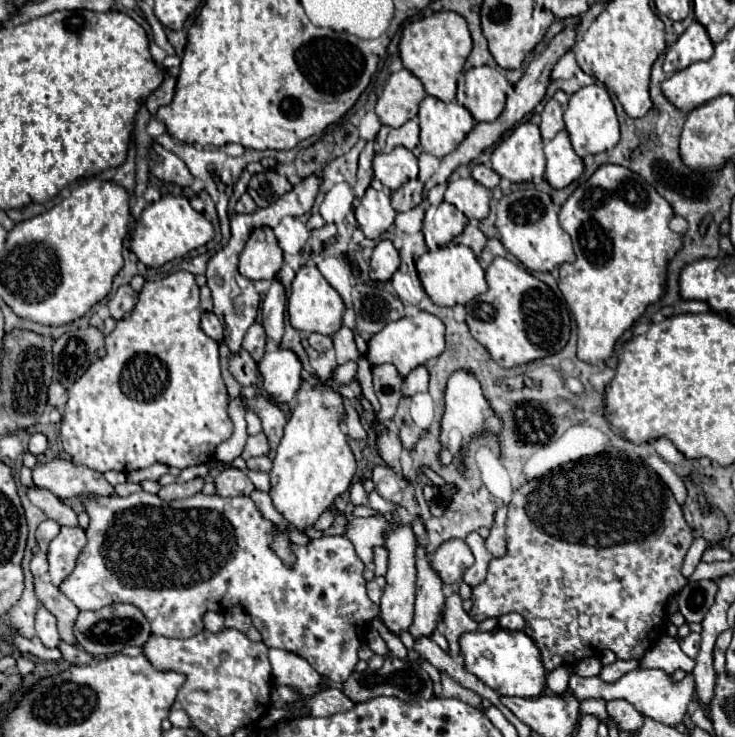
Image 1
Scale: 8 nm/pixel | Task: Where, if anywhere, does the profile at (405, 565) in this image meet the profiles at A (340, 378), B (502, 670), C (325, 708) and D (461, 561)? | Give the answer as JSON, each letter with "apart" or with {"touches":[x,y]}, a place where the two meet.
{"A":"apart","B":"apart","C":"apart","D":"apart"}

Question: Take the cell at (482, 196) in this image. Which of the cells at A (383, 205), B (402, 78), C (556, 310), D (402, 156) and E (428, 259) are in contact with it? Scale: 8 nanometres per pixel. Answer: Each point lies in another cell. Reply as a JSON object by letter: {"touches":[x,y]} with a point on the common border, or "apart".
{"A":"apart","B":"apart","C":"apart","D":"apart","E":"apart"}

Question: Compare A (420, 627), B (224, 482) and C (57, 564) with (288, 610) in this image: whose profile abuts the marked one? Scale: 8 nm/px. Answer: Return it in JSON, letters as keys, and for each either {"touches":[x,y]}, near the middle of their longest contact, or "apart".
{"A":"apart","B":{"touches":[223,496]},"C":{"touches":[75,560]}}

